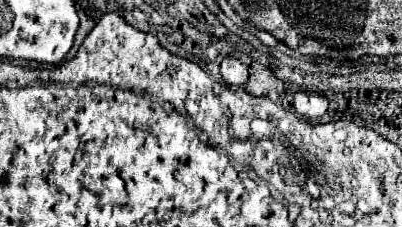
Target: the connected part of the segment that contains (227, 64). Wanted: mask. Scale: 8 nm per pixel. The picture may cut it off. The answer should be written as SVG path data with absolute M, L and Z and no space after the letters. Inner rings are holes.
M231 56L223 58L223 62L221 62L221 74L223 74L225 84L229 84L231 88L243 88L245 82L247 82L247 76L249 76L247 66L241 60L231 58Z

